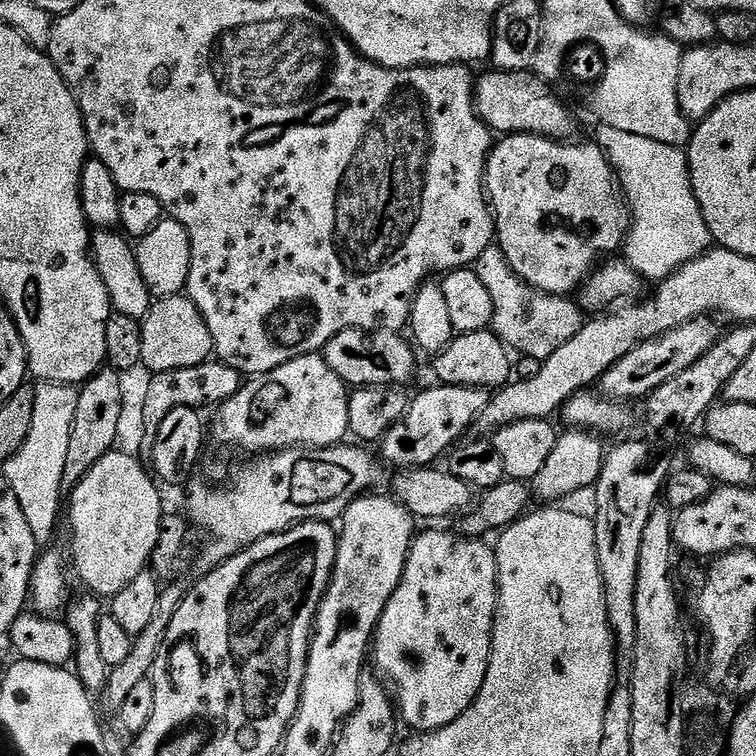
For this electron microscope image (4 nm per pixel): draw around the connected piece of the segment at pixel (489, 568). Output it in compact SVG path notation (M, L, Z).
M424 532L421 536L419 533L413 539L412 549L408 552L408 561L404 567L400 585L394 590L390 602L386 602L384 613L381 614L376 627L374 643L370 648L371 659L373 661L376 659L377 670L375 669L375 671L394 689L394 696L398 701L398 712L403 723L405 720L417 733L436 732L442 726L450 726L450 722L454 722L454 718L461 716L474 703L476 696L482 690L482 682L486 678L486 670L492 657L492 621L496 619L496 593L498 591L496 587L496 554L489 545L488 548L484 545L483 539L453 532Z

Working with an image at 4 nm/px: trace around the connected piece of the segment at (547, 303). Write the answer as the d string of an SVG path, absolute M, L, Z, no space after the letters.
M493 246L482 250L474 265L474 271L478 278L482 278L482 286L486 286L490 302L494 302L491 331L495 332L513 353L543 360L558 345L565 344L570 338L574 338L574 334L578 334L578 330L582 330L586 316L579 303L568 296L551 296L549 292L540 292L527 284L521 276L514 274L500 247Z

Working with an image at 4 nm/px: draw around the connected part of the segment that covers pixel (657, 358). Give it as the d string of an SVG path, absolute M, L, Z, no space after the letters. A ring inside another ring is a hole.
M699 316L696 320L686 322L664 336L657 336L655 340L643 340L630 354L626 354L598 382L598 388L607 399L617 402L640 400L652 395L658 386L662 386L670 378L682 374L682 370L690 370L710 346L714 346L722 335L722 328L715 324L715 319Z

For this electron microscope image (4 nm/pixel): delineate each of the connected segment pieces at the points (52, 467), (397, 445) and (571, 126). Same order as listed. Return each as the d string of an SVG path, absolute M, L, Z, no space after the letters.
M41 380L35 385L34 418L30 422L30 434L26 442L10 459L3 461L2 475L14 490L18 506L30 525L37 545L48 546L56 532L56 523L62 520L62 500L65 495L63 474L65 473L66 454L69 453L70 432L74 427L74 414L77 413L79 391L73 385L59 384Z
M449 384L435 387L428 388L417 396L413 395L403 418L384 436L379 445L379 455L385 465L393 464L393 469L396 470L435 465L436 459L440 455L443 457L463 437L460 435L471 424L477 423L480 412L486 410L493 397L493 393L487 388L463 388Z
M488 70L484 77L477 79L474 84L476 98L476 115L482 118L487 128L496 134L519 134L530 132L533 136L545 136L551 140L568 142L573 139L576 132L576 120L572 112L551 92L549 81L541 80L535 71L526 72L498 72Z

